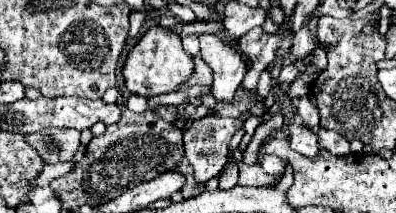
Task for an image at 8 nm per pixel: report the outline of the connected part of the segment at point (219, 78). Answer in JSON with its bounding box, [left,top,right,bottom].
[199,35,247,101]

